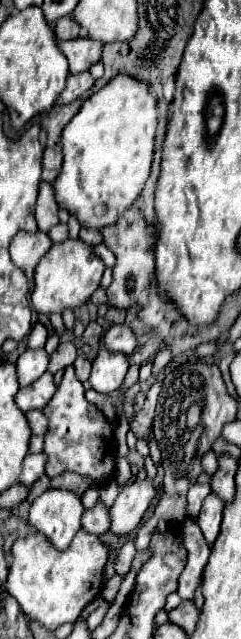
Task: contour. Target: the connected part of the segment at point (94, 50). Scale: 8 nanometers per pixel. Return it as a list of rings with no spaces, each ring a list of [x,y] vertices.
[[[86,36],[76,38],[76,40],[58,42],[58,48],[64,52],[64,56],[70,64],[70,74],[86,72],[92,64],[96,64],[100,60],[100,54],[102,54],[102,44],[94,42]]]

